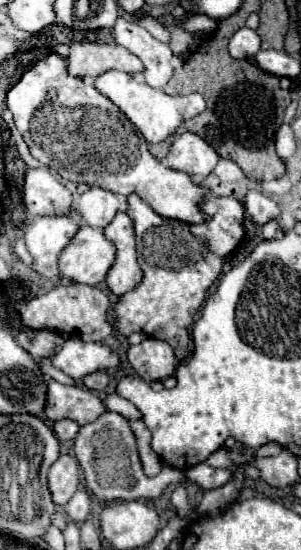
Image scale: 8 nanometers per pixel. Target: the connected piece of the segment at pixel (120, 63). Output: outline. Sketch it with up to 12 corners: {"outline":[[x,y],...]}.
{"outline":[[73,42],[69,74],[97,78],[107,70],[137,74],[143,64],[127,48]]}

